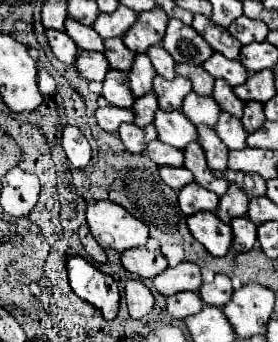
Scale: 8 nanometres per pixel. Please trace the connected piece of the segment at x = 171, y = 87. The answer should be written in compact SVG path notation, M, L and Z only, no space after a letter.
M156 75L152 89L158 95L160 109L176 111L182 107L182 99L192 91L192 85L184 77L174 77L172 81L168 81L168 79L162 79L160 75Z

